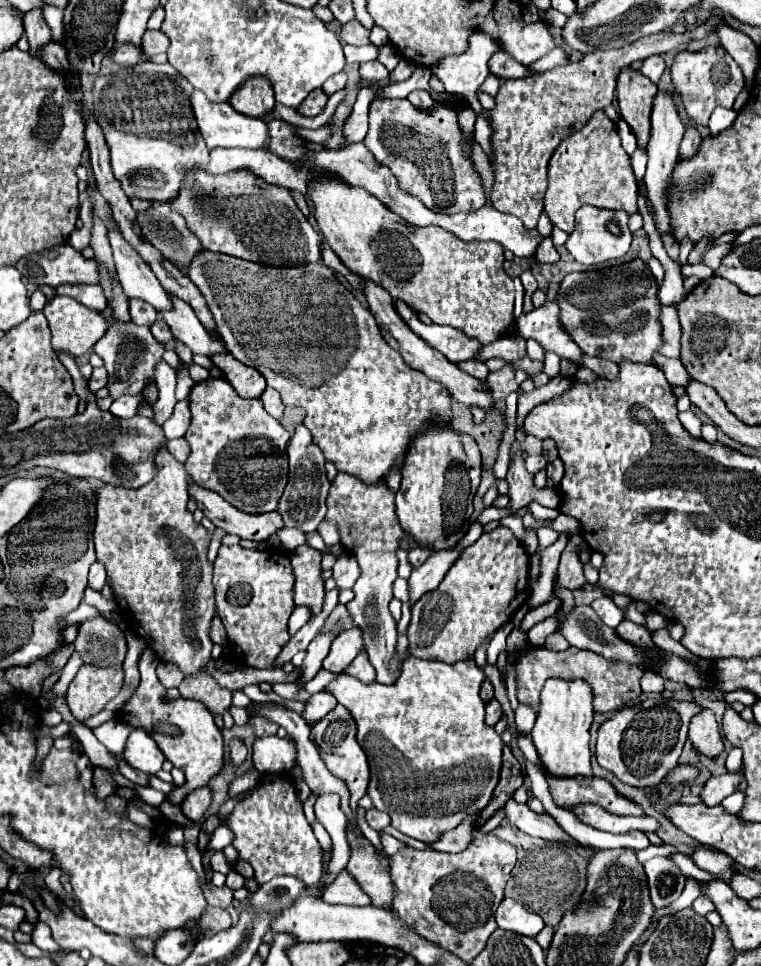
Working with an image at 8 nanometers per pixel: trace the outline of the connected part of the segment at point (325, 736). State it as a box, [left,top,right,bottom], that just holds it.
[311,703,369,833]

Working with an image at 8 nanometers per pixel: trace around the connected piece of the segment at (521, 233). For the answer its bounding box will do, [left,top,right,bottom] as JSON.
[93,63,541,257]

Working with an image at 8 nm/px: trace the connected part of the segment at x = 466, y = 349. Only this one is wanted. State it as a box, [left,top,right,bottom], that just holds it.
[395,301,481,363]

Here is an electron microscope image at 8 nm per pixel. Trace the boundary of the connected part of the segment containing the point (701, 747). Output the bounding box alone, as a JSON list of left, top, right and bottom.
[689,709,725,759]

